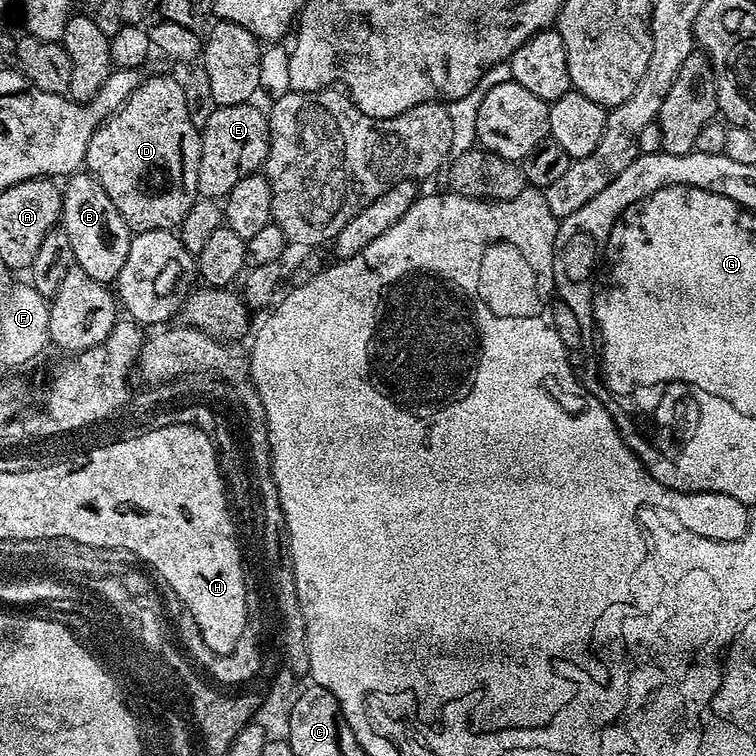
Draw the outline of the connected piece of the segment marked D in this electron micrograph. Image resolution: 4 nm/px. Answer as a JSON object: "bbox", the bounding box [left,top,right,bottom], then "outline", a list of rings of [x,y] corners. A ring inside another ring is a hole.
{"bbox":[83,76,201,233],"outline":[[[152,76],[149,80],[147,77],[141,79],[138,90],[134,90],[134,94],[130,94],[130,98],[126,98],[123,106],[109,120],[104,121],[98,130],[94,130],[94,134],[90,138],[90,146],[86,146],[83,167],[91,172],[93,178],[102,186],[102,190],[106,190],[110,202],[114,202],[114,206],[118,206],[118,214],[122,214],[122,218],[133,233],[146,230],[166,230],[167,228],[176,230],[179,229],[182,218],[186,218],[186,210],[190,210],[190,206],[198,199],[196,187],[198,186],[198,162],[200,161],[200,134],[201,129],[196,128],[194,122],[190,122],[190,114],[186,114],[186,98],[182,94],[180,80],[172,76]]]}

